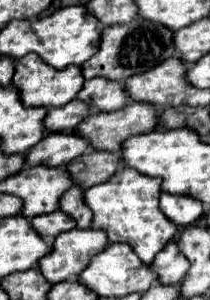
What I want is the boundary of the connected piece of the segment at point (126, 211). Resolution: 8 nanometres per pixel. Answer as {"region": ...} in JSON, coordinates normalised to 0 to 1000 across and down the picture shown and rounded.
{"region":[[[562,557],[562,570],[505,610],[448,617],[438,630],[400,637],[400,670],[448,710],[448,737],[429,757],[495,763],[495,777],[514,777],[514,803],[533,810],[610,810],[629,837],[667,857],[667,870],[695,883],[848,777],[848,757],[762,710],[752,663],[762,597],[648,577],[648,563],[610,557]]]}

